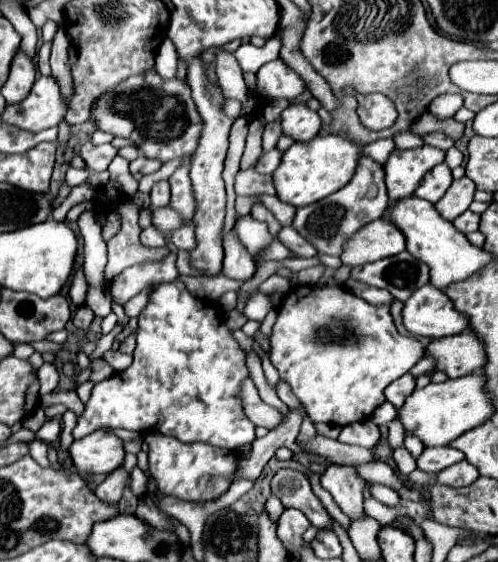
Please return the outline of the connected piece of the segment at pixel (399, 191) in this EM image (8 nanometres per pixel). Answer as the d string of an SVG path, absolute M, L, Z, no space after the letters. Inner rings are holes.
M430 145L418 149L394 149L390 159L384 163L386 187L390 201L398 201L414 195L424 175L438 163L444 161L444 151Z

